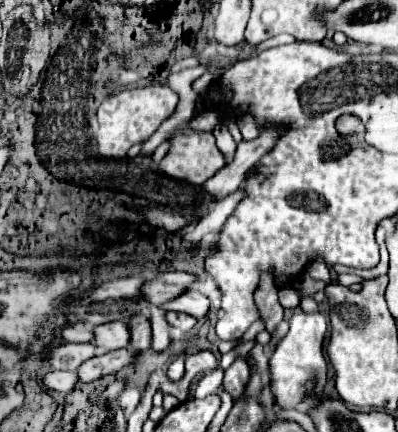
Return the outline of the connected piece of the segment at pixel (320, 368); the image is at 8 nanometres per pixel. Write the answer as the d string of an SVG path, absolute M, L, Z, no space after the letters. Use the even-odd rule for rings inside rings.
M298 307L294 309L294 313L290 317L290 331L278 343L278 347L274 349L274 353L270 357L270 375L272 375L270 389L272 389L272 393L276 397L276 403L280 407L292 409L294 405L298 405L306 395L304 381L308 381L308 379L316 379L316 383L318 383L316 391L324 389L328 361L322 355L322 341L324 341L326 327L328 327L328 319L320 311L304 313Z

